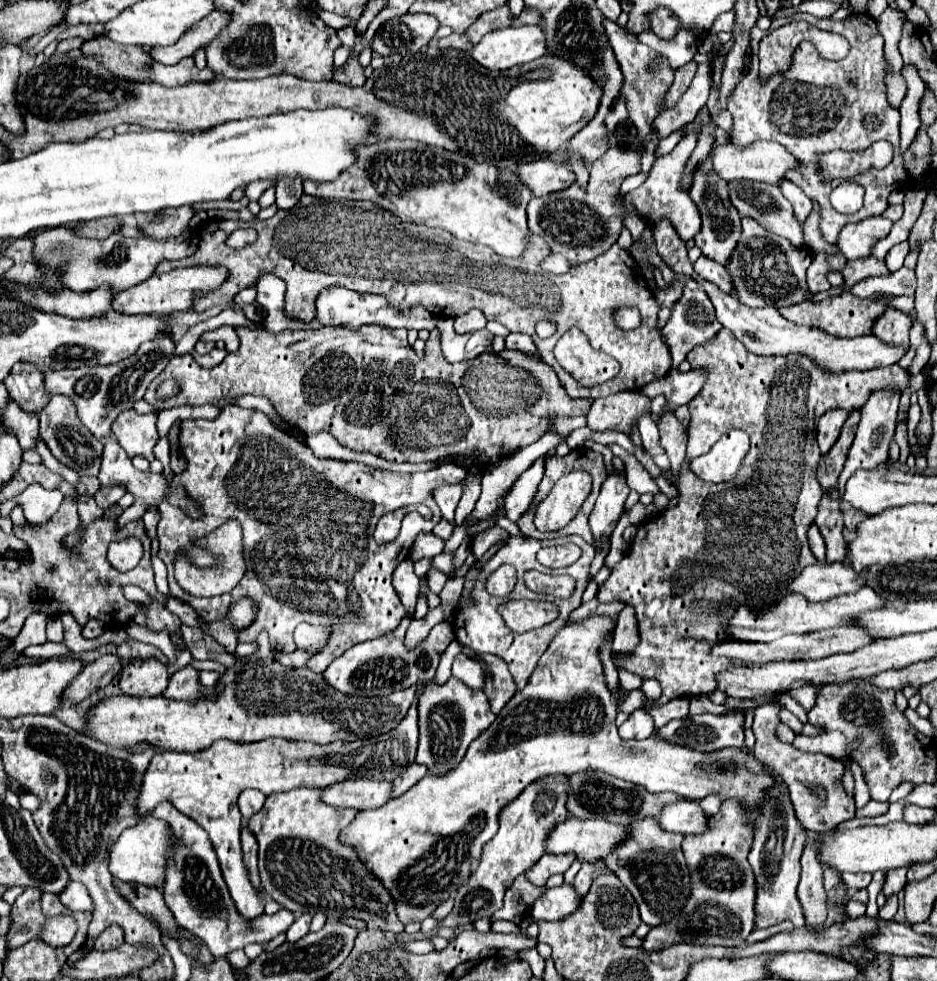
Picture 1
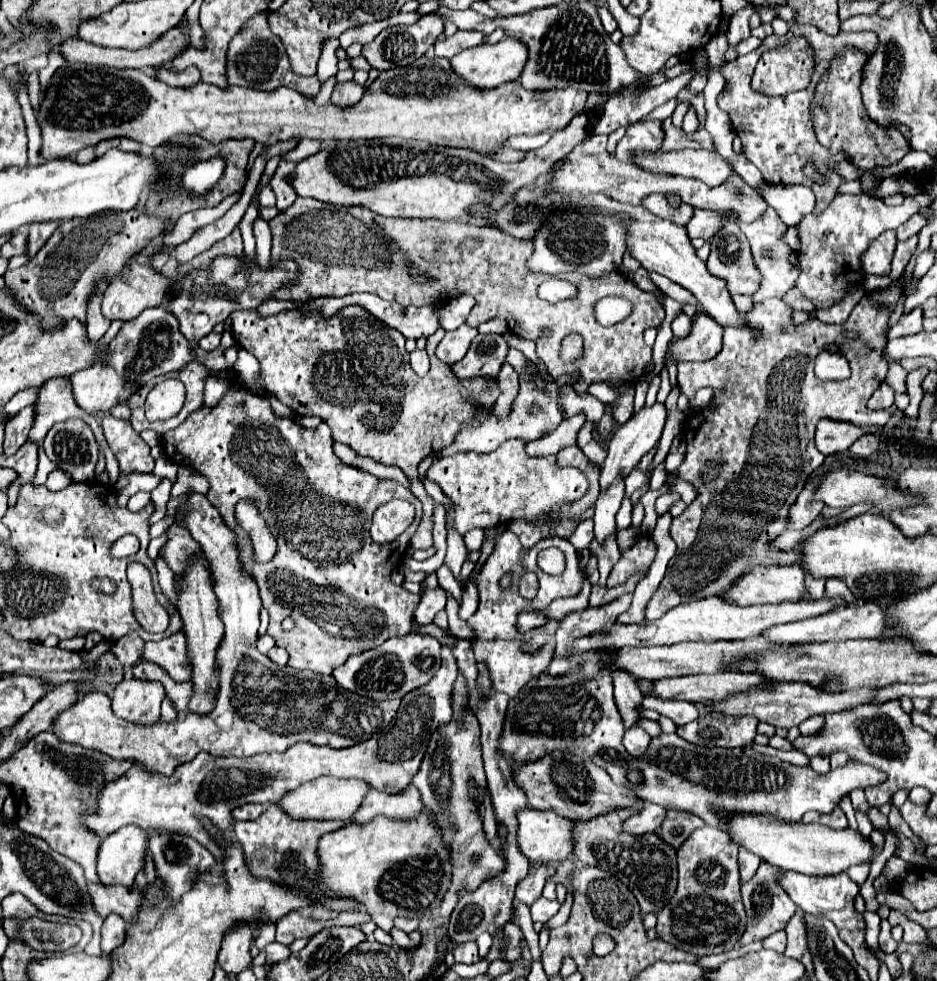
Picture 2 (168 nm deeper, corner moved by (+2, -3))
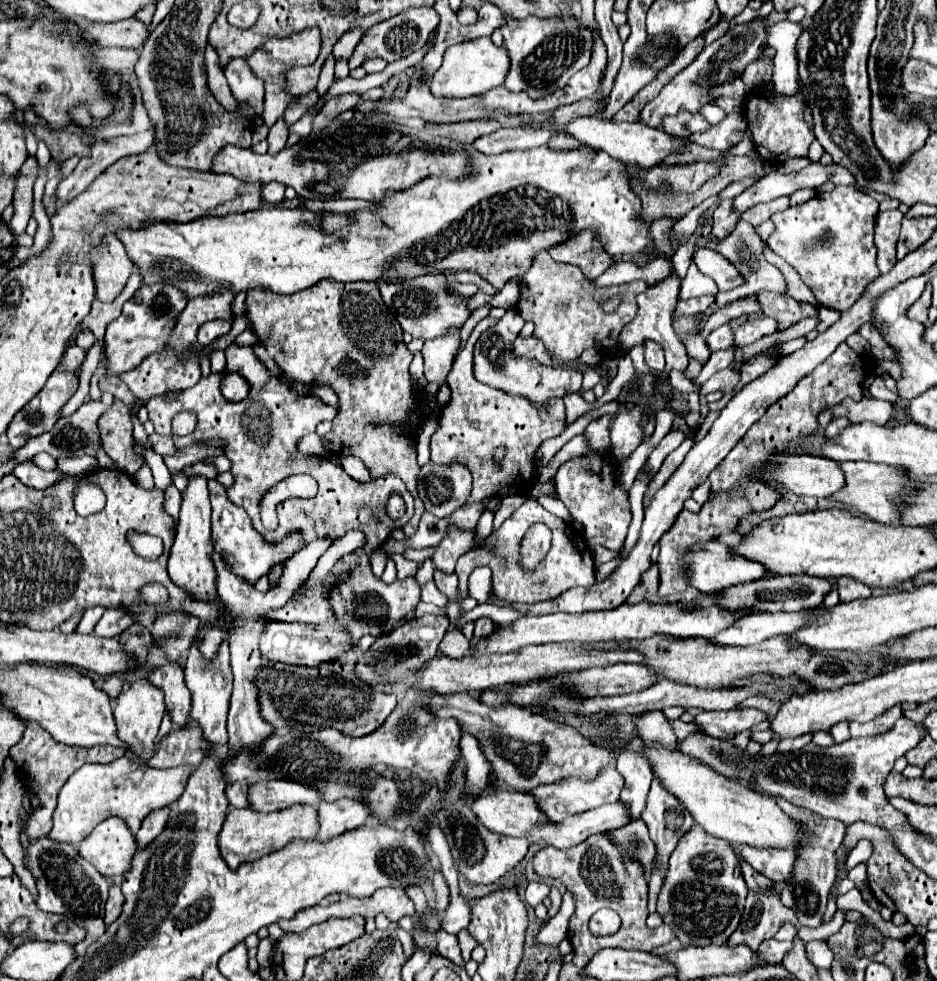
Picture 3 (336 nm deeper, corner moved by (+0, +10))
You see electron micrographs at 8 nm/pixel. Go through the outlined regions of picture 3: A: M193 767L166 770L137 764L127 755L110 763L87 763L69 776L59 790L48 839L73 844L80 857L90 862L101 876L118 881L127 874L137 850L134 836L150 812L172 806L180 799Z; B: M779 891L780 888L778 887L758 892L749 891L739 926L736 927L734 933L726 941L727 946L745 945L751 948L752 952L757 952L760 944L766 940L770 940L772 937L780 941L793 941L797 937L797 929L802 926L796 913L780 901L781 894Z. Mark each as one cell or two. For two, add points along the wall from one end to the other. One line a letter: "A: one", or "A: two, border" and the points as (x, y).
A: two, border (133, 834), (119, 817), (109, 816), (100, 821), (75, 846)
B: two, border (796, 929), (790, 922), (784, 922), (772, 936)

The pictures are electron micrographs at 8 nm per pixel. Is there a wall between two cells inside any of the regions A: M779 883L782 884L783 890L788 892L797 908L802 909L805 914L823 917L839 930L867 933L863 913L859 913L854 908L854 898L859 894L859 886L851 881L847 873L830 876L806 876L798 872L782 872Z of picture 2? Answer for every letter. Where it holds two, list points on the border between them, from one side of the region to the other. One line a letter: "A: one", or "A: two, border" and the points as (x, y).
A: one

